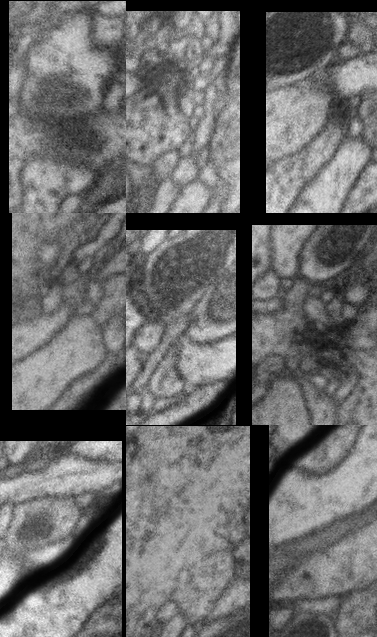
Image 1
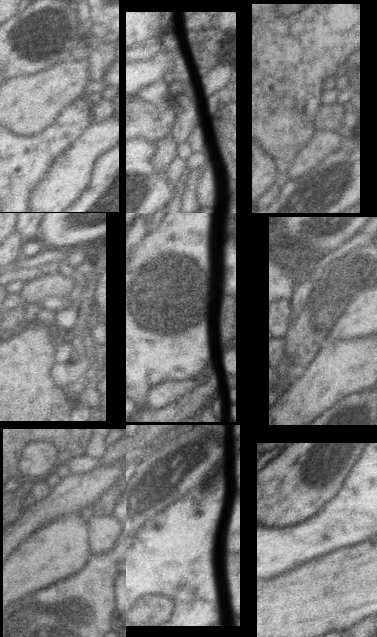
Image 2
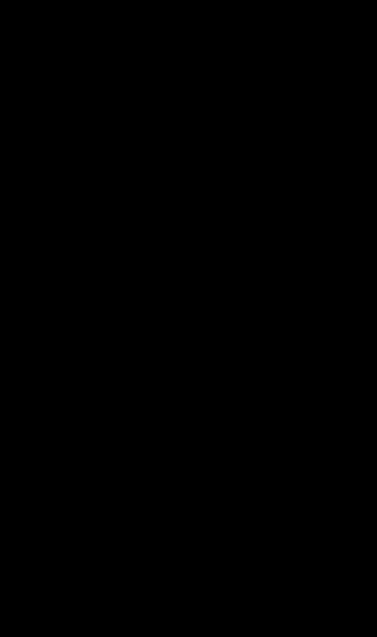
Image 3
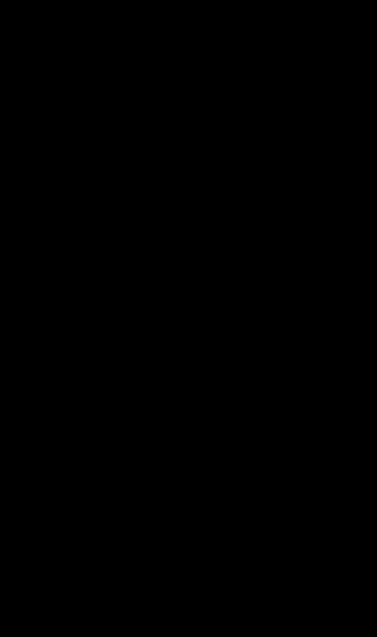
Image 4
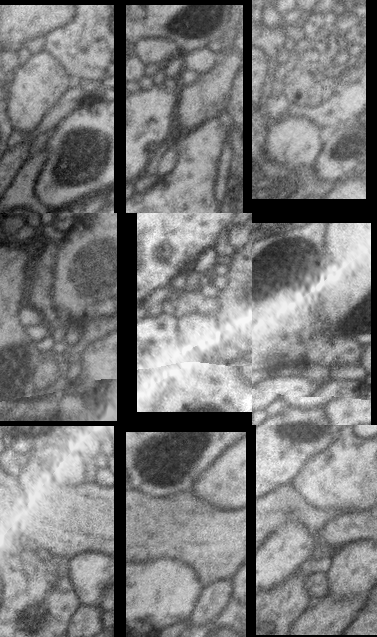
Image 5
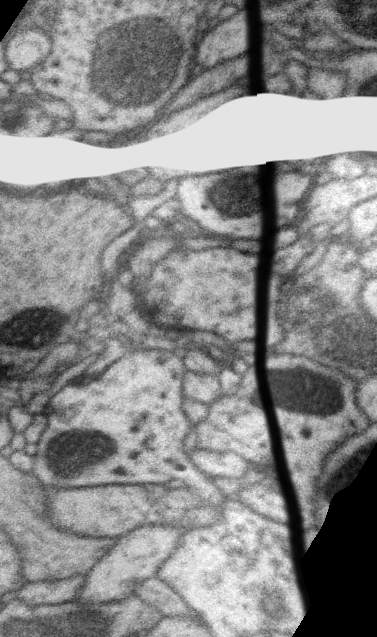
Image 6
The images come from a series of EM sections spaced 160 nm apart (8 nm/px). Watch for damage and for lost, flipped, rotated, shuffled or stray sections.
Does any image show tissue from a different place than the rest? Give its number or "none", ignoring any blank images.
none

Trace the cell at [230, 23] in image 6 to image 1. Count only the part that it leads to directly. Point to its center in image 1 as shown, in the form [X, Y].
[319, 204]

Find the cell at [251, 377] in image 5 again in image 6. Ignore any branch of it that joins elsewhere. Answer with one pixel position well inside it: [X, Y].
[212, 463]

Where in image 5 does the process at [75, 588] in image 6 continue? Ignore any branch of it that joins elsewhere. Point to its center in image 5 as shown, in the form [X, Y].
[215, 597]

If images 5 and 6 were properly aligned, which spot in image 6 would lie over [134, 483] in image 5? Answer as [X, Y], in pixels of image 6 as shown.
[31, 467]

